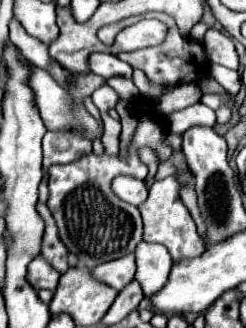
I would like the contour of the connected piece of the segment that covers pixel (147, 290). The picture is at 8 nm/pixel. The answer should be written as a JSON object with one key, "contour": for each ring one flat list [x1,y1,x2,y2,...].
{"contour":[[140,242,134,254,138,264,138,272,134,278,142,284,144,296,152,296,166,284,172,268,172,258,164,246,150,242]]}

